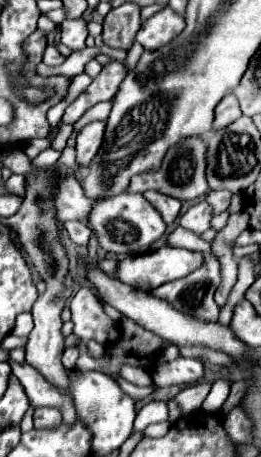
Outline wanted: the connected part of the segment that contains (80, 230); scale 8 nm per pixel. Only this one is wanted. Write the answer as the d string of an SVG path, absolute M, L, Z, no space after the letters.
M66 221L64 223L64 229L68 233L68 237L76 243L76 245L82 245L86 247L88 245L88 239L90 239L90 229L78 221Z

